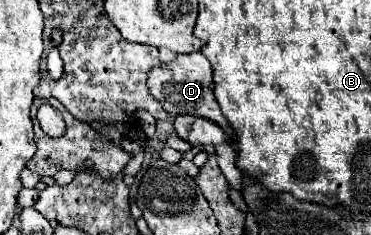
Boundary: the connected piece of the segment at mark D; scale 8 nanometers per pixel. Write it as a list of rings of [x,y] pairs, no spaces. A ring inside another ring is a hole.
[[[201,52],[177,54],[177,58],[173,62],[161,62],[159,66],[155,66],[151,70],[151,74],[147,78],[147,86],[149,86],[149,92],[153,94],[153,98],[163,104],[163,110],[167,114],[171,114],[171,116],[195,114],[195,116],[209,118],[209,120],[217,122],[231,136],[231,128],[227,126],[227,120],[223,118],[223,114],[215,102],[215,96],[213,96],[211,72],[213,72],[211,64]]]

